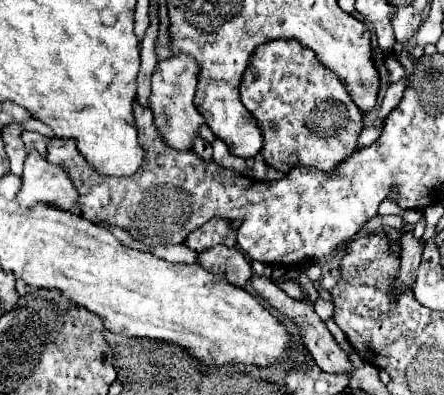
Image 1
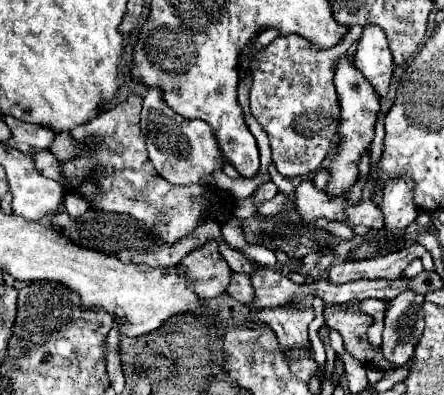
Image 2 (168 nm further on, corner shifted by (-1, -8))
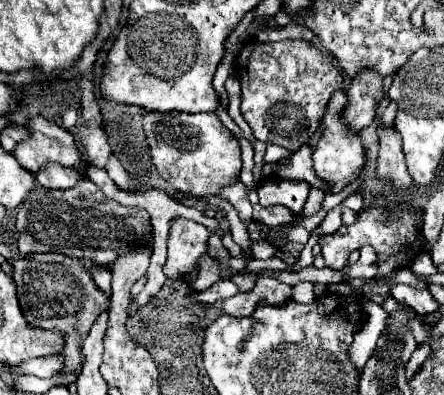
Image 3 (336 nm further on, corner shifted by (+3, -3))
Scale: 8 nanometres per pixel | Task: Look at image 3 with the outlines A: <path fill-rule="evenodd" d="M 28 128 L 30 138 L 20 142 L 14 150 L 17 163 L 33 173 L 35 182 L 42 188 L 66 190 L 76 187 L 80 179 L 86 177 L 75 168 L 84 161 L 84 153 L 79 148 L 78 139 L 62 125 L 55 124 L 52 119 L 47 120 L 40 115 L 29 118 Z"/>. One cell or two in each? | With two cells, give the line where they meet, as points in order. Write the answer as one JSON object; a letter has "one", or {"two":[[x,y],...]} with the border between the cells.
{"A":{"two":[[74,168],[62,166],[59,163],[51,163],[34,175]]}}

